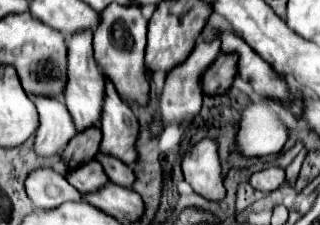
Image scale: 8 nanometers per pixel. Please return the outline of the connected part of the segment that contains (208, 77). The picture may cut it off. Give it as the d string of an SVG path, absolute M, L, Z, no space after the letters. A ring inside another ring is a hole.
M220 54L202 74L202 92L208 96L220 96L232 86L234 78L234 58L226 58Z

